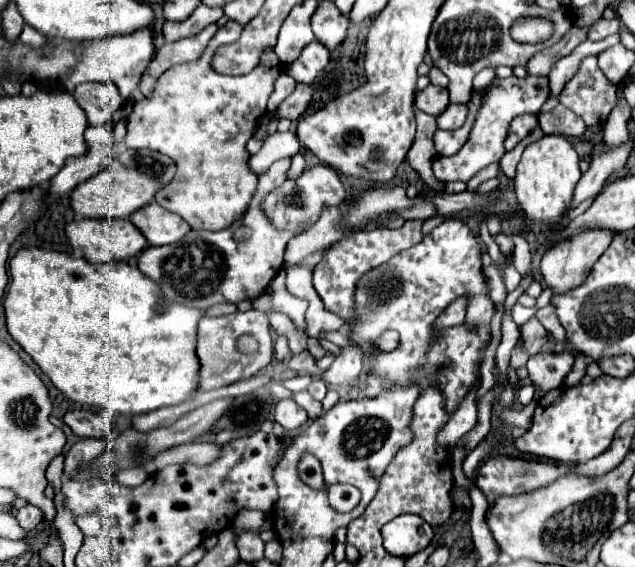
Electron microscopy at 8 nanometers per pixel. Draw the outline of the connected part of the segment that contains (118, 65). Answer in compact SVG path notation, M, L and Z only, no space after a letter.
M142 28L128 36L110 36L104 40L82 42L80 48L82 48L82 54L80 54L82 58L74 66L72 74L68 74L68 78L60 84L62 90L74 92L74 88L84 82L114 82L120 88L122 98L128 100L132 92L138 88L150 60L154 58L154 32L150 28Z

